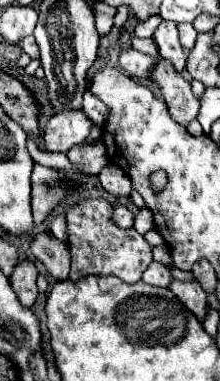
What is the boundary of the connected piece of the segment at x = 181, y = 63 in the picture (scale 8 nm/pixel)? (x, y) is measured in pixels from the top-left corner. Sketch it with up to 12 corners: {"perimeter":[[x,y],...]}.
{"perimeter":[[162,20],[154,32],[160,56],[178,72],[186,68],[186,52],[178,40],[178,24]]}

